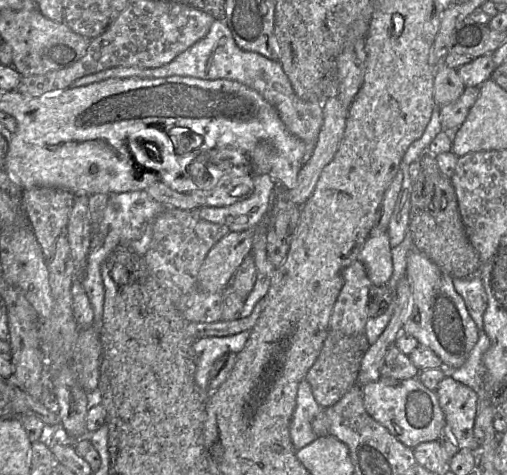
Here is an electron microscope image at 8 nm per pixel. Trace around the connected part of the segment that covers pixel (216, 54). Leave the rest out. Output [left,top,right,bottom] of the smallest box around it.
[70,21,323,146]

